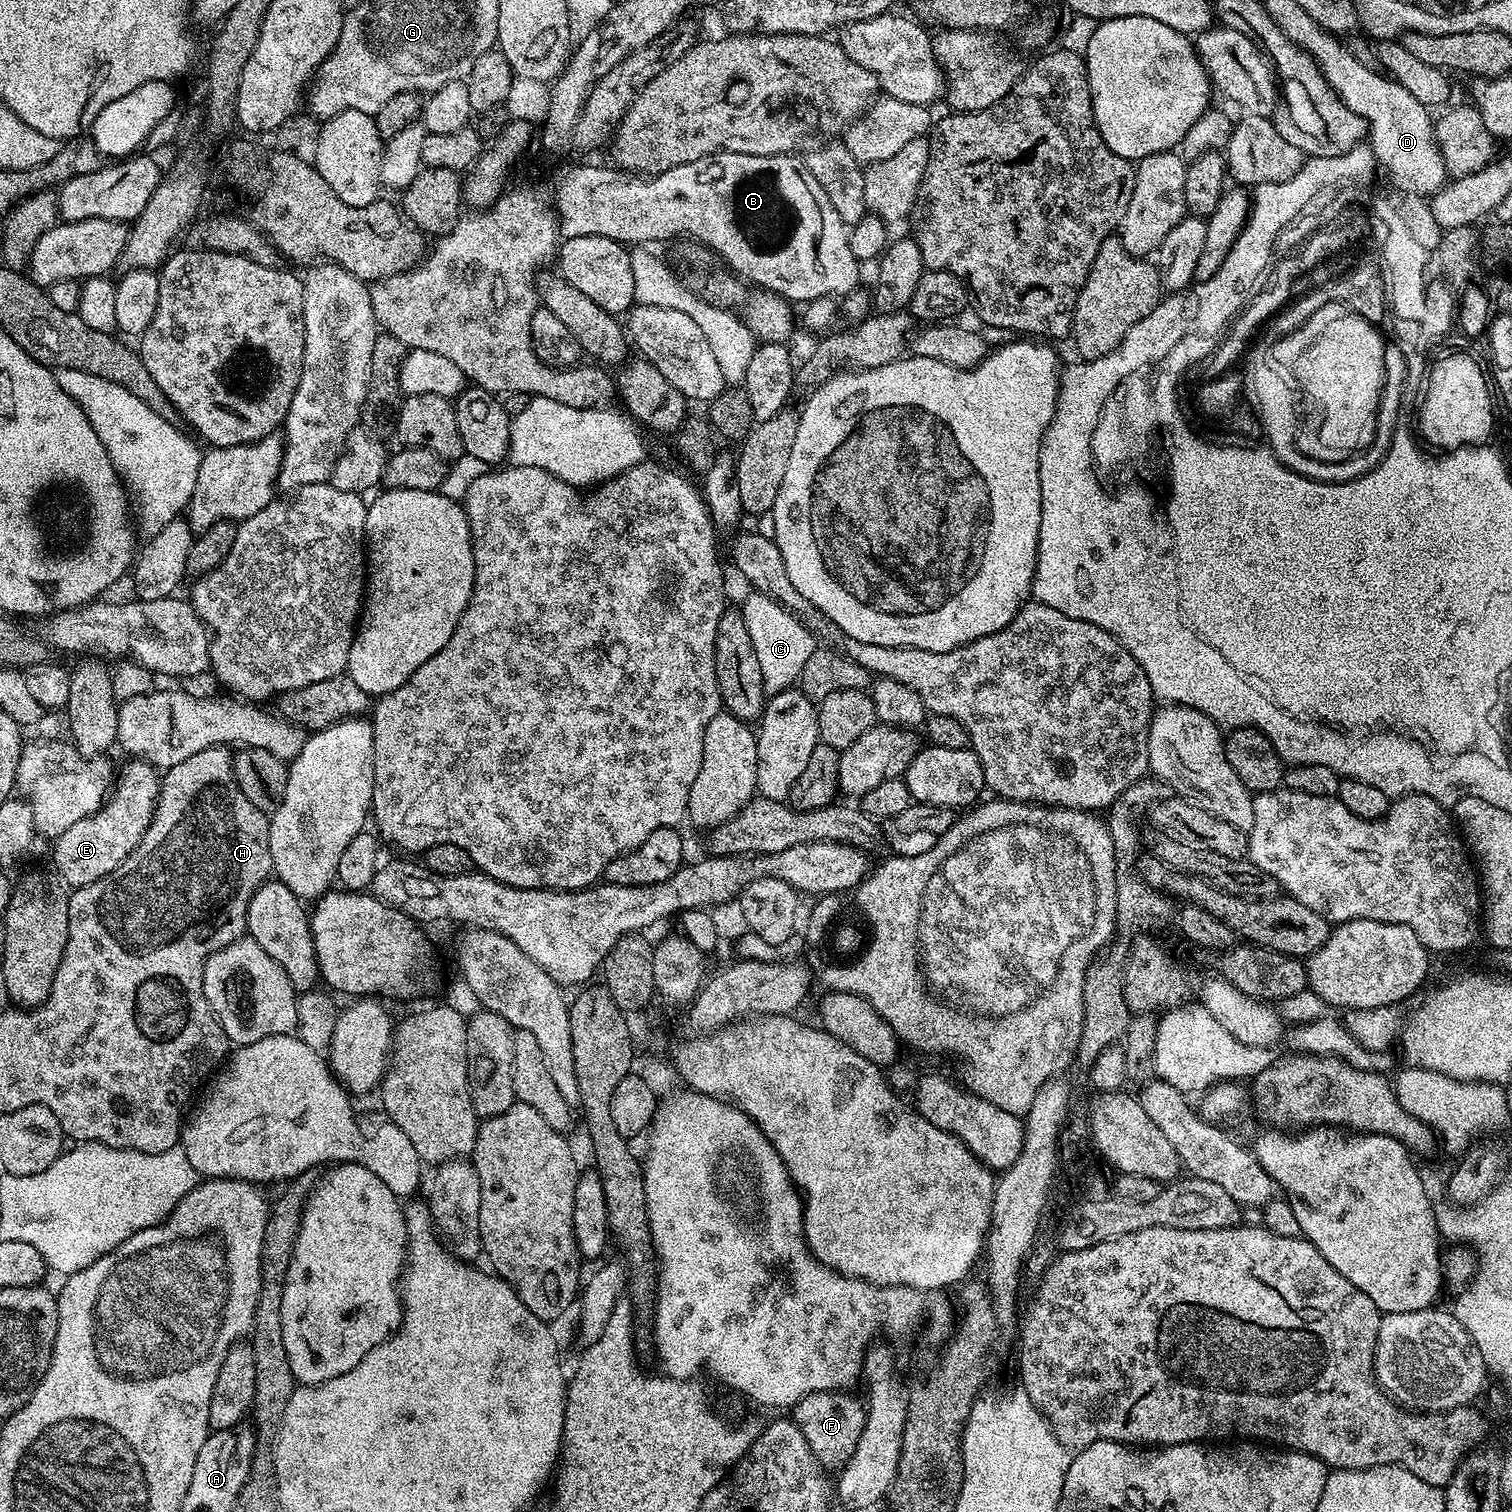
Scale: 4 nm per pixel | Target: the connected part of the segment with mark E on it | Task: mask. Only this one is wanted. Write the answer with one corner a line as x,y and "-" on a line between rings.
132,758
129,761
124,773
115,777
114,791
105,799
101,808
74,822
70,830
55,837
53,844
56,845
52,848
52,864
57,872
55,875
65,885
72,884
73,889
86,886
90,882
98,882
98,878
110,874
110,870
118,867
128,857
130,850
134,850
146,826
150,826
160,797
162,776
146,760

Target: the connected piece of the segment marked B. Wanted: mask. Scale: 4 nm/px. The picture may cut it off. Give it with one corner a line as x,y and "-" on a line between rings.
798,163
798,170
800,182
808,188
806,206
804,204
794,206
794,190
780,188
776,170
758,170
758,172
744,176
734,186
734,190
732,190
732,222
736,224
736,230
742,236
744,244
752,252
756,252
758,256
772,256
772,254
784,250
788,244
794,244
794,236
802,224
802,216
800,216
798,208
810,208
810,196
812,196
814,208
818,210
818,230
812,240
814,262
816,262
818,276
822,276
822,280
826,284
826,274
834,276
836,272
840,272
840,258
846,258
846,246
850,246
848,241
849,225
844,224
842,218
838,218
838,214
830,206
830,198
826,198
822,186
818,186
814,174
810,174
807,163

